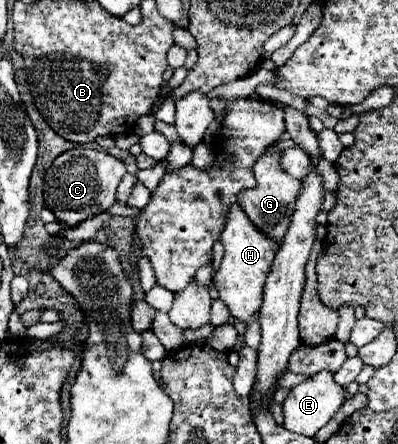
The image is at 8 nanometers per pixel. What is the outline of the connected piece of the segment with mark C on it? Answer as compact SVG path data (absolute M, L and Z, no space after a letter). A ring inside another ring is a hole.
M76 146L62 152L44 176L44 206L56 216L58 222L76 226L86 218L106 212L116 202L116 186L126 174L122 160L104 150Z

